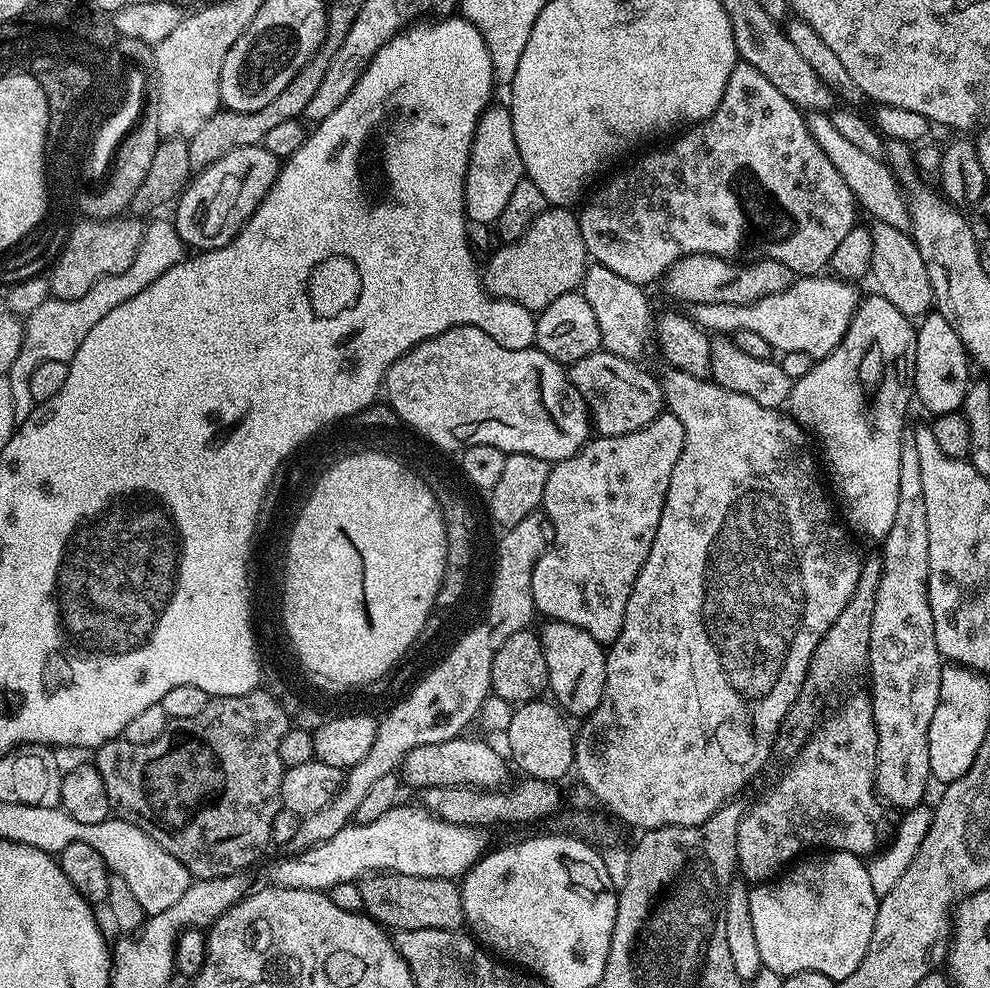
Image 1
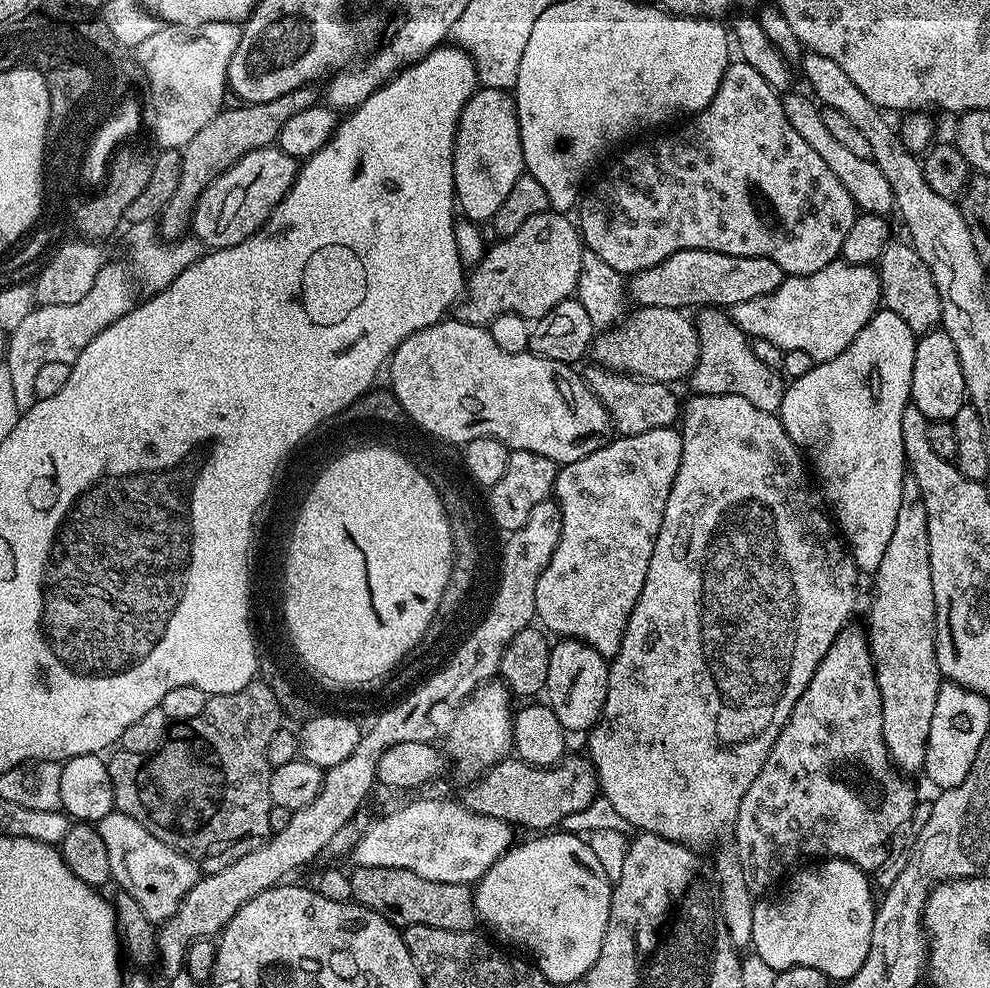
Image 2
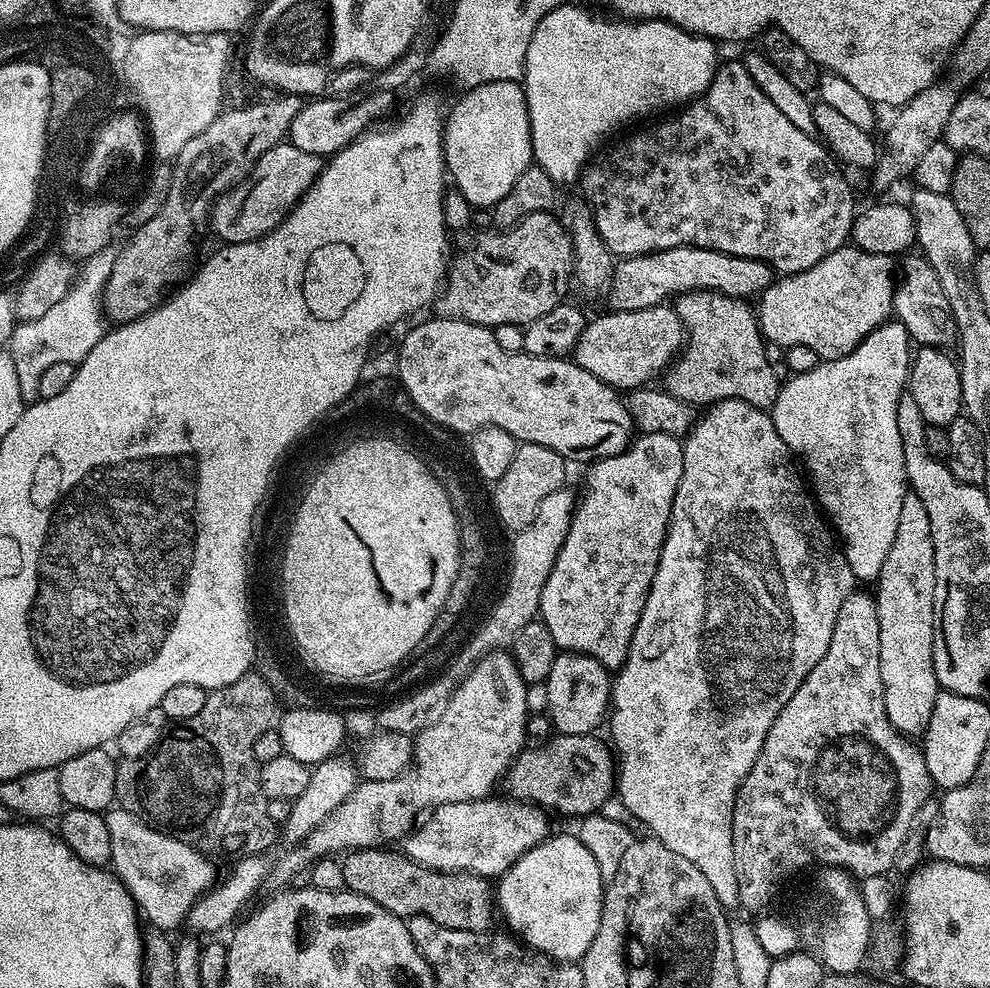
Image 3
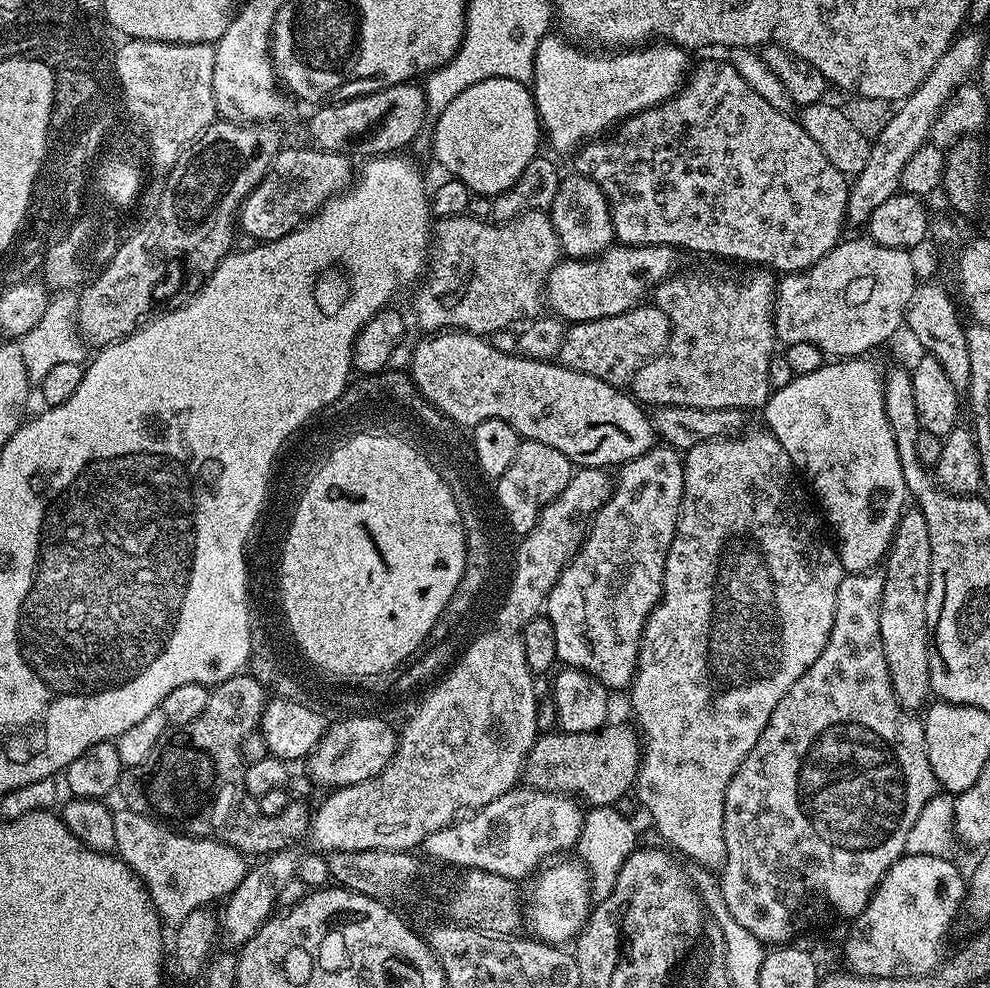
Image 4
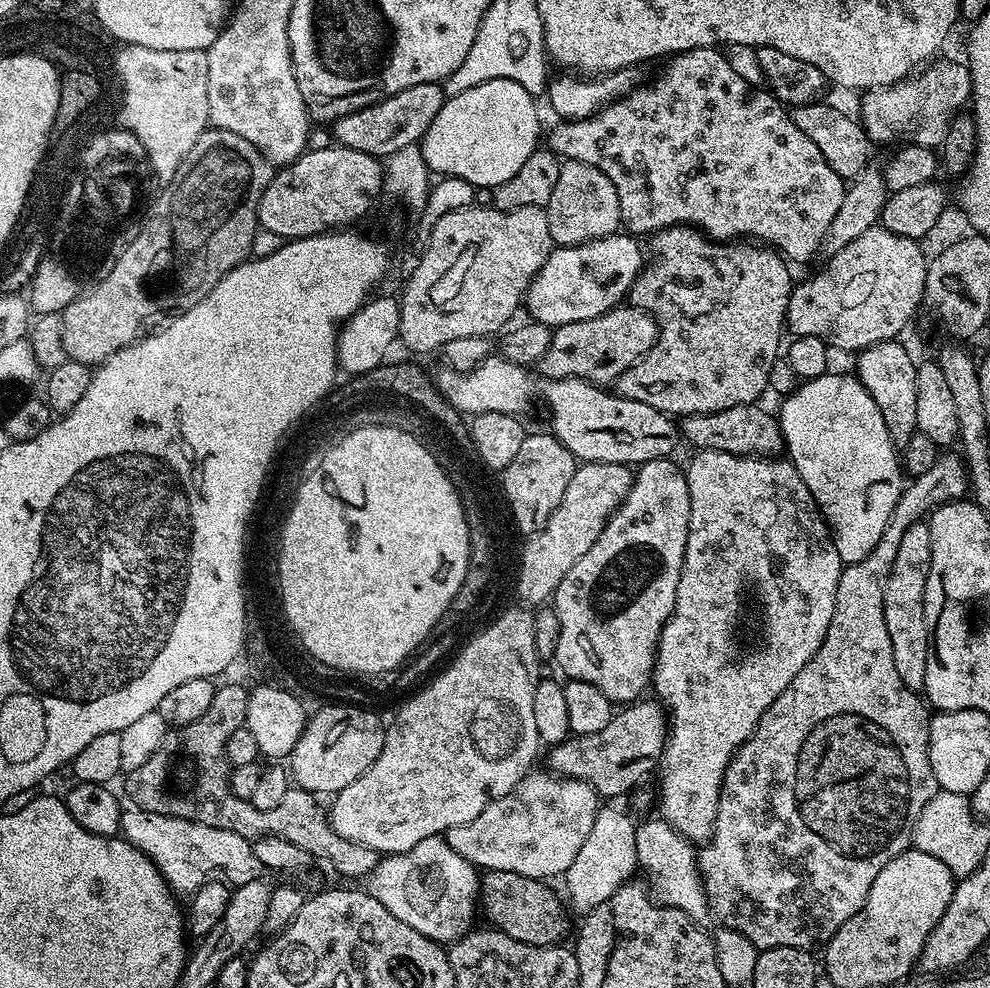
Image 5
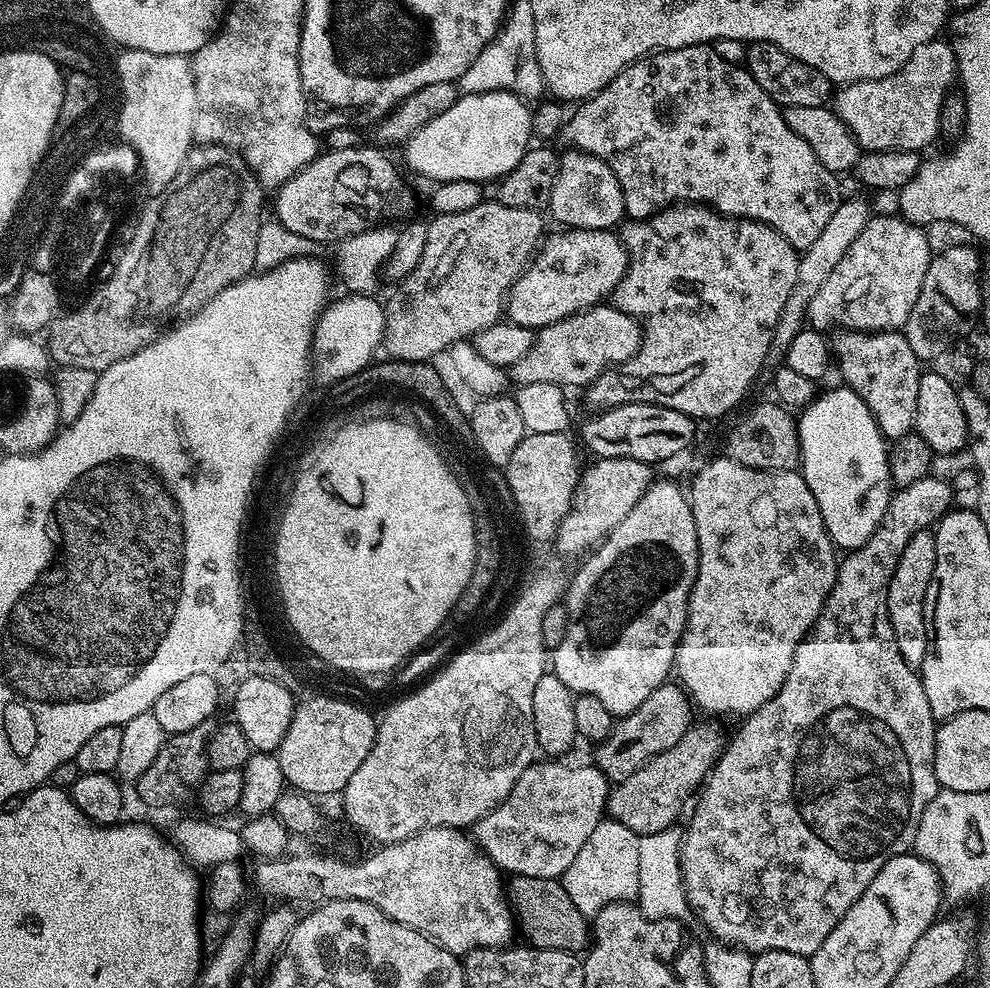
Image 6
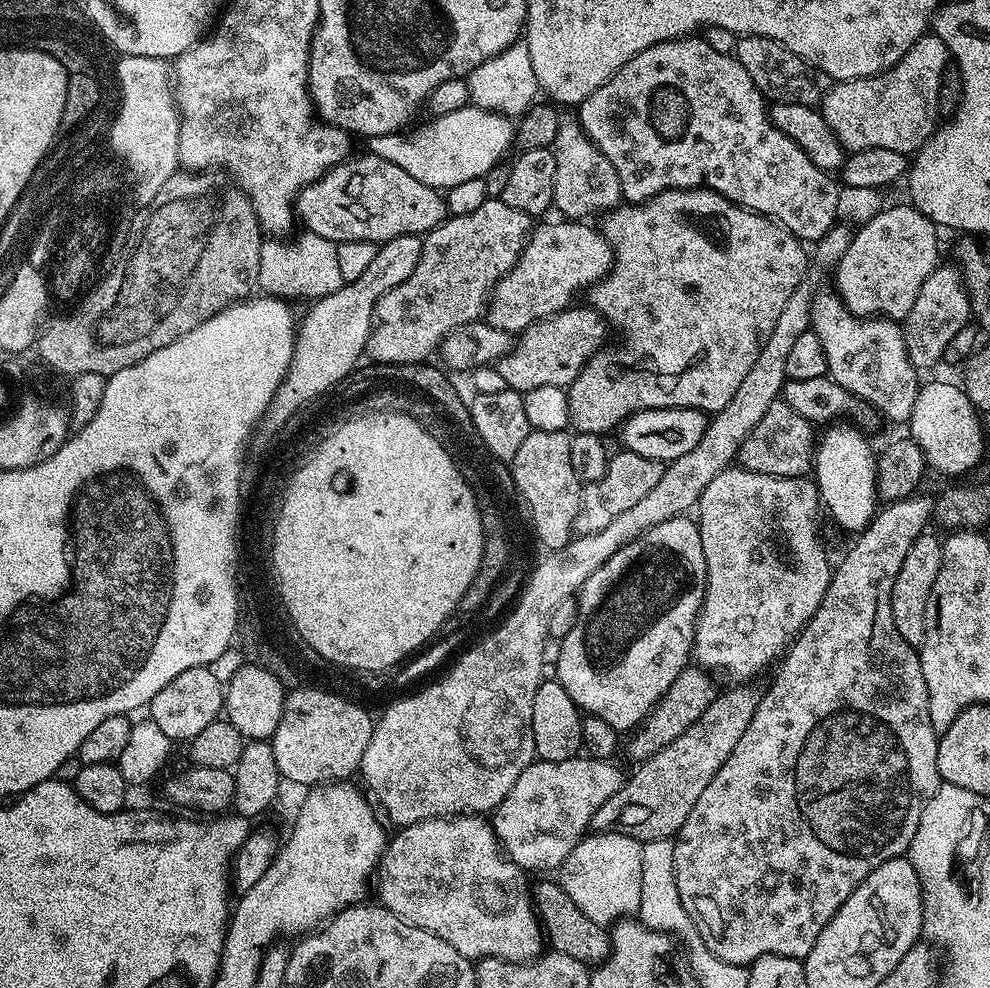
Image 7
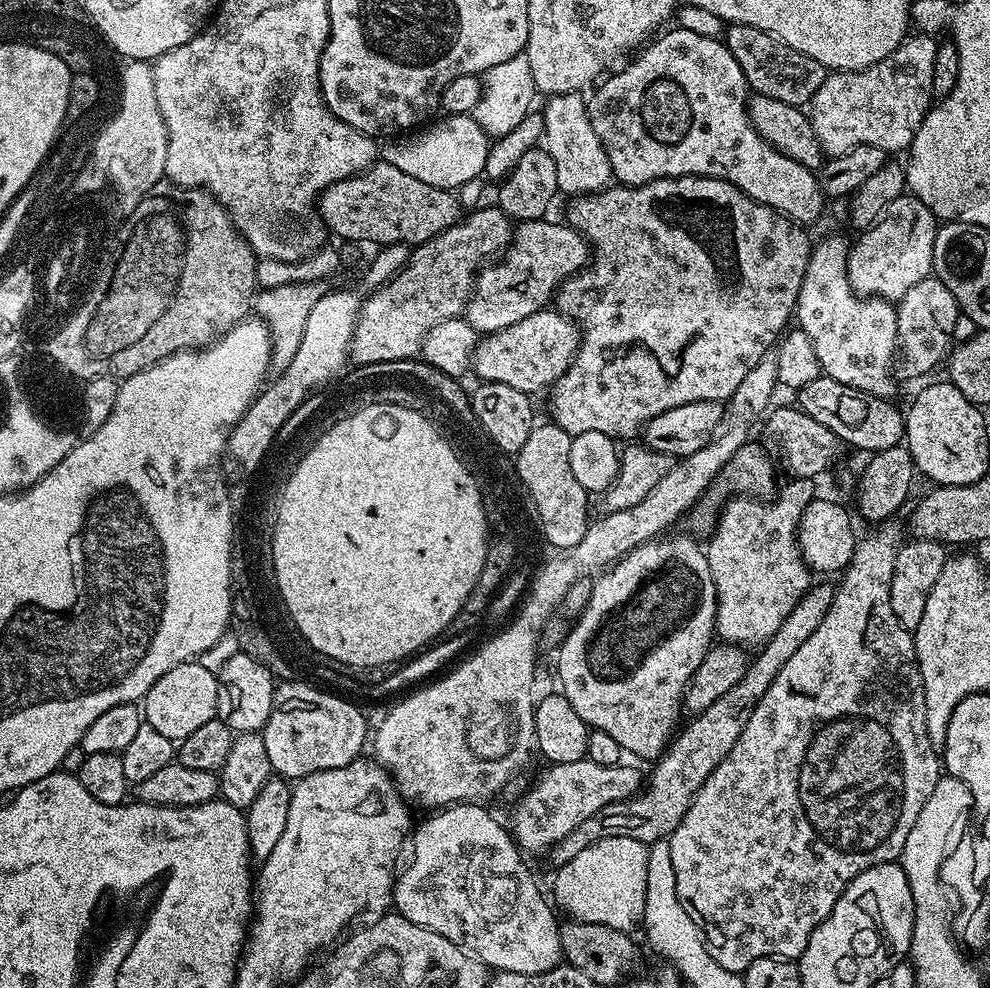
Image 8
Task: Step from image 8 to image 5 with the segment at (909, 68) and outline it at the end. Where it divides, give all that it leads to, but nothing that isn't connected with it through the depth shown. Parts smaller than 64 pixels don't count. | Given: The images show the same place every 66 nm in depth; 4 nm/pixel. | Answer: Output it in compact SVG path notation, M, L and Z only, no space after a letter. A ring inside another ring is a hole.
M933 59L923 70L897 84L869 88L861 95L864 97L860 100L858 119L873 145L895 145L899 136L908 136L904 138L910 138L913 144L939 149L940 143L946 138L950 122L972 98L972 79L967 63L955 64L952 60L940 59Z

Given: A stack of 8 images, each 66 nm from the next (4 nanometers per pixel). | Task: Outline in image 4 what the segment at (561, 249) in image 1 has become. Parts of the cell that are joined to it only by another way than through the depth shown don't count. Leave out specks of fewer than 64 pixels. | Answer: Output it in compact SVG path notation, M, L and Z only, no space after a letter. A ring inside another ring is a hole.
M527 212L505 224L485 220L475 220L472 214L461 214L435 221L426 275L419 281L420 289L412 304L416 311L416 324L425 328L425 333L435 334L441 330L477 334L502 332L535 317L541 311L539 308L540 304L542 308L548 276L562 259L551 215L548 212Z

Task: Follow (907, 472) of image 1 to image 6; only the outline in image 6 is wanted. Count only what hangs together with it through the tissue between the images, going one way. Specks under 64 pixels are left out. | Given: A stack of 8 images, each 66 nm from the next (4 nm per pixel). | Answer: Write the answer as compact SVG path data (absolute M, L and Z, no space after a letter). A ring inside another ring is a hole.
M935 531L919 532L906 542L906 550L902 550L902 558L898 558L898 566L894 566L894 574L888 583L886 606L890 614L890 626L894 626L894 638L898 638L898 650L902 650L902 658L911 668L919 669L926 658L926 590L930 586L930 578L934 574L934 558L936 557Z

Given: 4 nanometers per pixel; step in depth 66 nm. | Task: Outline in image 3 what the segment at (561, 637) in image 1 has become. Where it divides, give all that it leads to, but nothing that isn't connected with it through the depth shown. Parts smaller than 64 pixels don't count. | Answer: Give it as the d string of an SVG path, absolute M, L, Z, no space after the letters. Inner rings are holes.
M561 651L554 658L554 666L550 666L550 674L542 685L544 696L548 699L546 716L551 721L551 727L561 736L591 736L596 727L605 723L612 702L612 681L609 669L602 666L594 658L577 652Z

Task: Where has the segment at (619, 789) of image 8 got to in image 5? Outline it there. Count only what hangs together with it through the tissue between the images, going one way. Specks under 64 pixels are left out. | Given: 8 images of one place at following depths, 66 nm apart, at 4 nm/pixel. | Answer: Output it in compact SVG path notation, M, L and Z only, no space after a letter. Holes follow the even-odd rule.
M543 771L529 772L519 780L514 790L510 790L510 794L491 800L486 810L474 818L474 822L451 828L446 834L449 846L480 870L510 870L514 874L543 881L547 881L548 876L563 877L570 862L574 862L574 854L582 850L582 842L586 842L590 835L594 818L602 807L602 800L586 782Z

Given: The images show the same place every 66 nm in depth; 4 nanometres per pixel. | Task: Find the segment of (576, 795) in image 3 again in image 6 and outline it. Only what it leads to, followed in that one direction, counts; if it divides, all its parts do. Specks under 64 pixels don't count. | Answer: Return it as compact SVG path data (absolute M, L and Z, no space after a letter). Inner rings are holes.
M669 682L658 686L642 706L638 706L630 714L619 717L612 725L612 732L606 739L595 745L595 767L613 785L621 784L634 770L646 766L650 758L670 750L670 746L678 746L678 738L686 734L686 730L693 723L694 705L688 699L688 693L679 683Z

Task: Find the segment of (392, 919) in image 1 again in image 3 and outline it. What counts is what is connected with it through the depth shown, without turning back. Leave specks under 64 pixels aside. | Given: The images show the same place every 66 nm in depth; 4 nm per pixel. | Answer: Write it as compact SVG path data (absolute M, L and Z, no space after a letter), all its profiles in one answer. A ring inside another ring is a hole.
M378 846L358 848L343 857L342 878L347 891L362 894L401 918L425 916L438 926L450 926L450 930L487 932L493 927L494 888L485 877L474 872L432 872L399 851L384 851L388 850Z

